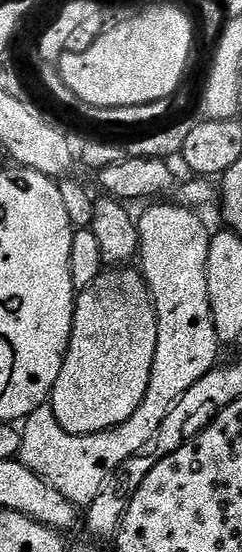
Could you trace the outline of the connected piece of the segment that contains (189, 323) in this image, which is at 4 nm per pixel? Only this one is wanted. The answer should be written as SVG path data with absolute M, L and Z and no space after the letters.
M153 203L148 206L142 217L136 218L137 230L141 247L139 250L140 272L143 274L145 284L149 286L149 295L155 311L157 312L157 326L159 327L159 339L155 351L155 363L151 367L151 383L147 383L147 395L143 395L143 403L139 403L139 411L127 419L127 423L119 423L113 429L95 434L68 434L61 424L55 419L52 404L40 405L31 415L25 418L20 426L21 431L21 452L19 460L26 465L35 475L39 475L63 499L67 499L72 505L84 507L99 495L99 487L112 478L115 467L123 463L123 459L131 459L131 455L140 453L149 440L159 431L159 423L167 419L167 411L177 400L203 375L210 373L218 364L217 348L219 342L217 334L213 331L213 316L209 306L209 292L207 291L207 255L209 254L210 230L205 230L205 225L200 221L198 214L192 209L185 209L183 206L170 203Z

